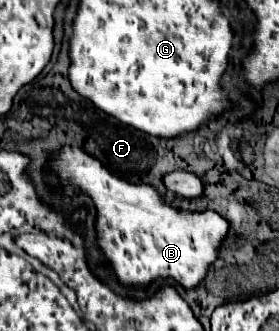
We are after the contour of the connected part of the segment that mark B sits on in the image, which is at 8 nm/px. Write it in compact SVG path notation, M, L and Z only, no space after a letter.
M62 147L60 151L56 151L54 157L48 161L48 169L54 169L60 175L66 195L84 193L94 201L96 211L98 211L98 221L96 221L98 245L100 245L100 251L104 253L104 257L110 259L122 285L146 287L152 279L170 275L182 287L190 289L190 287L196 287L206 277L206 271L208 271L210 263L216 259L218 247L230 227L224 217L220 217L214 211L204 211L204 213L178 211L178 209L166 205L154 187L132 185L132 183L112 175L106 167L102 167L102 163L98 163L98 159L94 159L92 155L88 155L86 151L82 151L78 147Z

